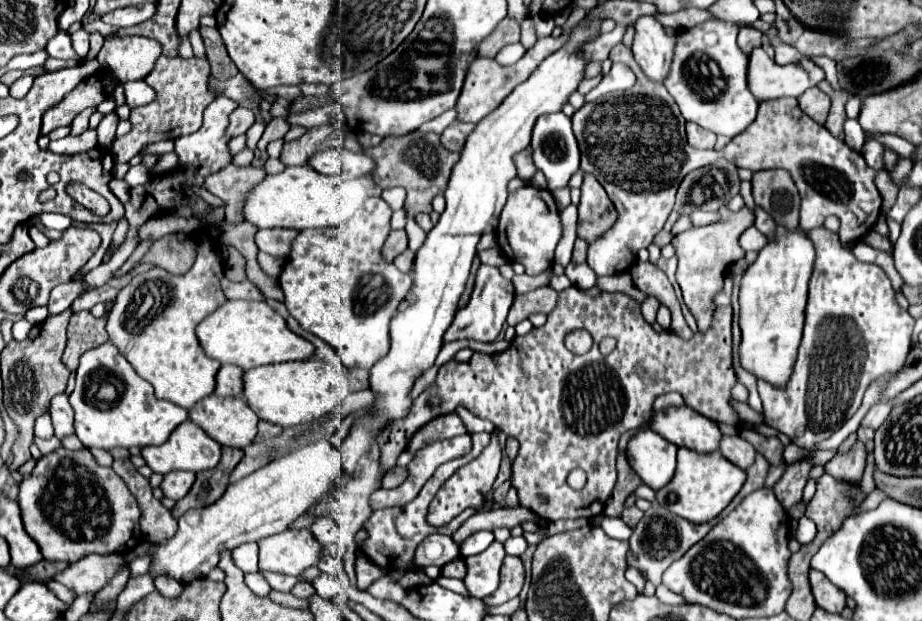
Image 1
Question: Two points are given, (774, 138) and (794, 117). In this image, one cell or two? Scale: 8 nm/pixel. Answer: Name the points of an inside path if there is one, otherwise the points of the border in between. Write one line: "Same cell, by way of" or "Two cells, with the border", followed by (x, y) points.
Same cell, by way of (782, 127)

